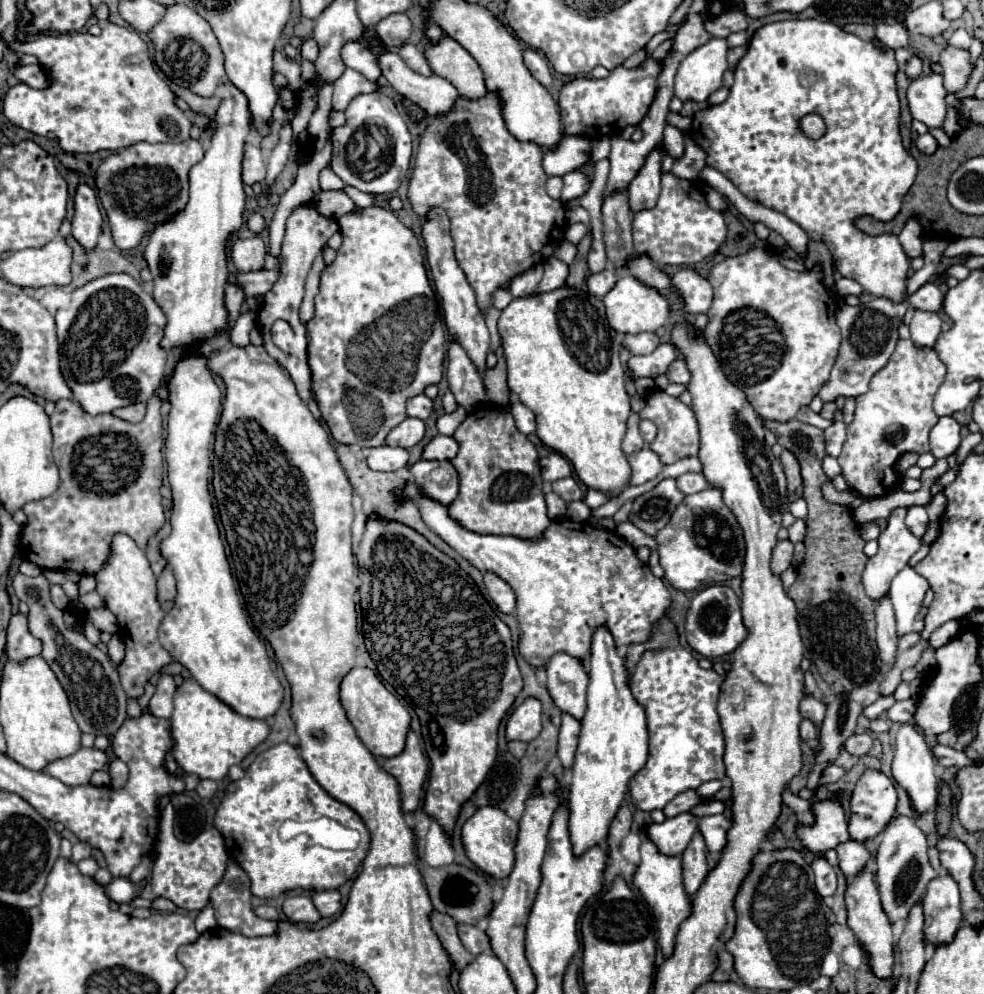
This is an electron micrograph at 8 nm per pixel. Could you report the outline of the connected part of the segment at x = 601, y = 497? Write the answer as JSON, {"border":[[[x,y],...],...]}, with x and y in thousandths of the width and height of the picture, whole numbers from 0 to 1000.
{"border":[[[600,492],[596,499],[592,501],[592,505],[599,509],[600,512],[605,512],[613,508],[619,503],[616,495],[610,493]]]}

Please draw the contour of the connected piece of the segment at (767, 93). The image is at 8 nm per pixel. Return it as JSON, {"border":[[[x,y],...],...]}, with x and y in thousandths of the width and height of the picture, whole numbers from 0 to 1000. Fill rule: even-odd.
{"border":[[[797,20],[797,22],[785,22],[774,26],[772,30],[766,32],[764,40],[760,42],[760,50],[754,56],[754,60],[750,62],[748,70],[746,70],[746,85],[742,89],[740,99],[730,105],[730,107],[722,107],[720,111],[711,111],[705,115],[703,119],[703,129],[701,129],[701,139],[713,147],[720,155],[717,163],[720,167],[728,169],[730,173],[734,173],[740,181],[744,181],[750,191],[766,201],[772,203],[789,213],[799,215],[803,221],[807,221],[811,227],[815,227],[821,237],[825,241],[835,241],[841,245],[846,260],[850,262],[852,274],[860,280],[866,280],[870,284],[874,284],[874,288],[878,290],[878,294],[886,296],[886,298],[894,298],[894,300],[902,300],[907,304],[917,304],[921,302],[921,286],[923,286],[923,274],[925,274],[925,260],[921,258],[921,254],[917,252],[913,239],[909,235],[894,235],[894,237],[882,237],[878,233],[874,233],[868,227],[868,219],[874,215],[884,215],[892,221],[907,221],[915,207],[917,207],[917,199],[921,197],[921,193],[925,191],[929,179],[931,179],[931,171],[933,165],[931,161],[925,157],[925,153],[919,149],[917,145],[917,137],[913,131],[913,119],[915,119],[915,103],[913,103],[913,95],[911,95],[911,82],[909,82],[909,74],[913,70],[911,58],[909,58],[909,50],[900,50],[894,52],[886,42],[880,42],[868,34],[858,32],[856,28],[852,28],[850,24],[843,22],[833,22],[833,20]],[[819,115],[831,115],[837,119],[839,123],[839,135],[833,141],[823,141],[815,135],[815,131],[811,129],[811,123],[815,117]]]}

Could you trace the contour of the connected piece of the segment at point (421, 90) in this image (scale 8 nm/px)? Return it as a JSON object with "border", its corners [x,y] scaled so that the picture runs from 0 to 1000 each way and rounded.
{"border":[[[384,52],[384,64],[394,85],[433,113],[433,119],[451,117],[467,99],[461,85],[449,76],[427,76],[417,70],[404,54]]]}

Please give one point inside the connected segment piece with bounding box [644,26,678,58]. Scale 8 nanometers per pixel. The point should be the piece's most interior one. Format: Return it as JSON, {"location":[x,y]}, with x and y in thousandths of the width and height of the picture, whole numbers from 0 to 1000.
{"location":[680,32]}

